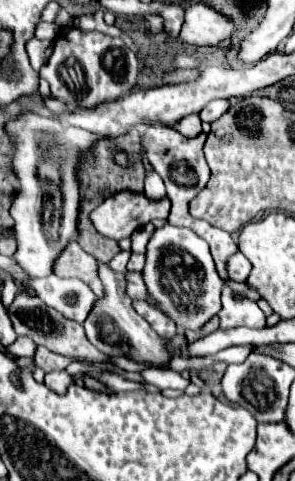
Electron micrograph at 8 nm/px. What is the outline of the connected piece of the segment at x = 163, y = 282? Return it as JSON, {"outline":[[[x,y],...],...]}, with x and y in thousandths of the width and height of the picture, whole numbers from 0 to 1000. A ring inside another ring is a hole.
{"outline":[[[573,466],[532,474],[498,507],[492,532],[498,532],[498,541],[492,541],[492,557],[485,557],[485,586],[498,599],[498,620],[525,628],[532,644],[566,653],[566,661],[593,669],[593,678],[600,678],[600,686],[614,686],[614,694],[627,694],[634,686],[688,682],[722,657],[742,653],[742,644],[753,642],[749,599],[766,593],[807,597],[807,605],[834,617],[858,620],[851,624],[868,626],[871,611],[871,626],[878,624],[878,611],[858,601],[847,603],[831,586],[810,588],[783,580],[749,582],[742,578],[708,511],[688,507],[688,499],[637,474]],[[627,524],[661,538],[654,553],[627,549],[627,536],[614,532]]]}

